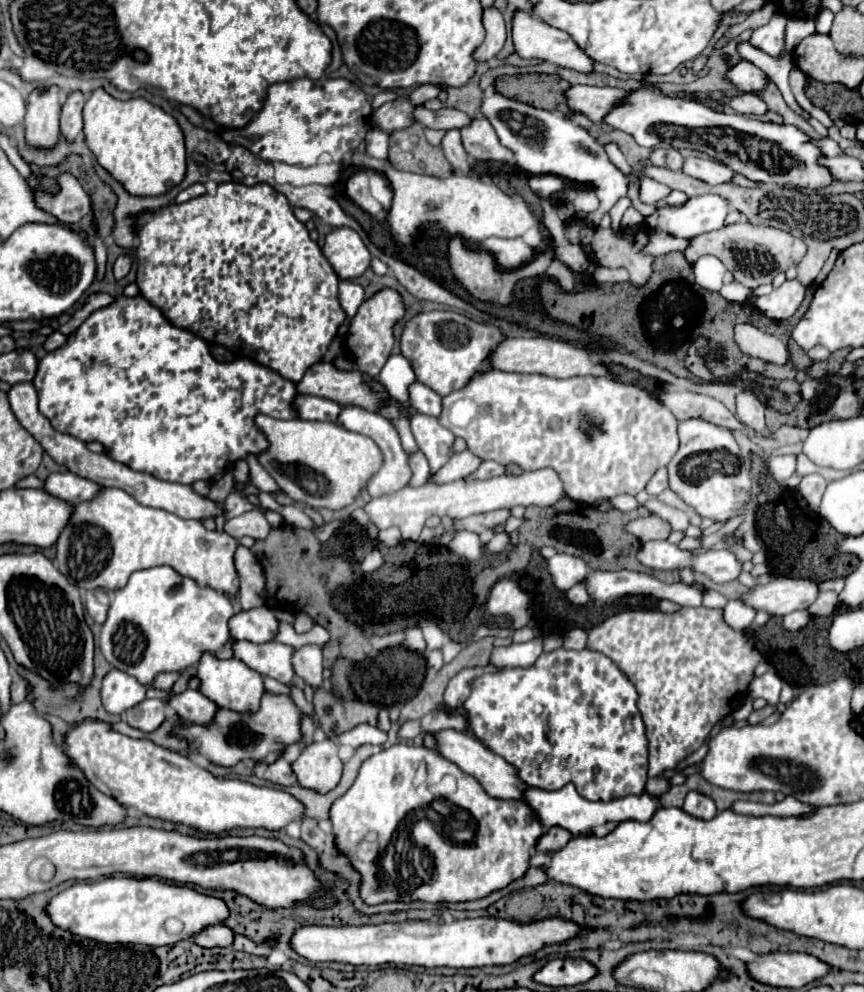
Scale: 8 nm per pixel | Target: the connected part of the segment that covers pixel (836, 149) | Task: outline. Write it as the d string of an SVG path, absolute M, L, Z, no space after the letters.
M815 140L815 144L819 144L819 148L823 148L823 152L827 152L827 156L841 156L841 154L845 154L843 148L835 140L821 140L821 142Z

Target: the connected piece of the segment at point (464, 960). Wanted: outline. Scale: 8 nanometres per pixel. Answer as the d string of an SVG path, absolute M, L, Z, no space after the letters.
M473 918L473 920L453 920L449 924L443 922L421 922L421 920L409 920L409 922L385 922L377 926L301 926L291 936L291 948L311 960L311 962L343 962L343 964L367 964L367 966L381 966L381 964L403 964L403 966L425 966L425 968L437 968L437 966L449 966L449 968L475 968L475 966L487 966L487 964L511 964L521 956L533 954L545 944L563 942L567 938L573 938L581 932L581 928L571 920L561 918L547 918L531 924L519 924L513 920L501 920L501 918Z

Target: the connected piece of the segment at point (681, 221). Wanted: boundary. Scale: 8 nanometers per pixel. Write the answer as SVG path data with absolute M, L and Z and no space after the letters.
M703 194L689 198L681 206L659 208L645 218L645 224L653 230L663 230L677 238L695 238L723 228L729 204L715 194Z

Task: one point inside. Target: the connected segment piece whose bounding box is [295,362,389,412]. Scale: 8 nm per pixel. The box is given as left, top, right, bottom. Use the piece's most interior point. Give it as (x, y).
(324, 380)

